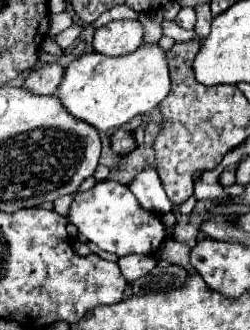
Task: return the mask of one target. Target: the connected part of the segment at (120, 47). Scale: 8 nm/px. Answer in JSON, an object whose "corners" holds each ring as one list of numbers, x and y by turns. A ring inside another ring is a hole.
{"corners":[[124,19,124,21,110,21,108,25,100,27,94,33,94,51,118,57,128,55,140,47,144,37,144,27,140,21]]}

